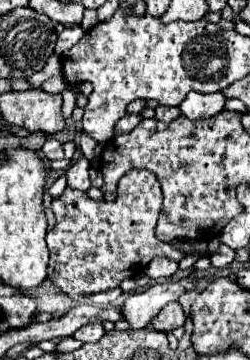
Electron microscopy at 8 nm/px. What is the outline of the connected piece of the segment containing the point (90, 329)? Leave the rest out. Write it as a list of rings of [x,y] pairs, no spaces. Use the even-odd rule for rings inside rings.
[[[86,324],[74,332],[74,338],[80,342],[98,342],[104,336],[104,326],[102,324]]]

